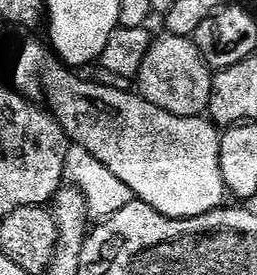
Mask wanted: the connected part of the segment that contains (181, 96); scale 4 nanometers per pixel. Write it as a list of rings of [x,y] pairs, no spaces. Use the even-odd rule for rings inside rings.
[[[166,33],[164,37],[158,37],[147,52],[135,79],[136,89],[141,97],[155,104],[155,108],[163,108],[163,112],[171,112],[180,118],[204,115],[209,108],[213,83],[209,65],[203,60],[192,38],[180,38],[171,33]]]

